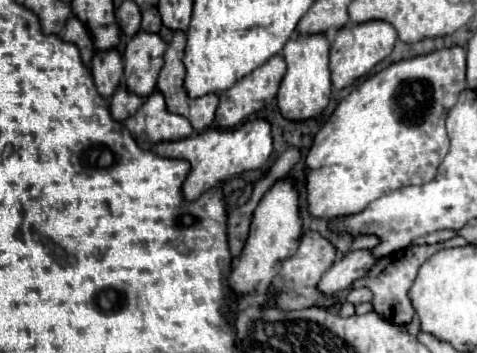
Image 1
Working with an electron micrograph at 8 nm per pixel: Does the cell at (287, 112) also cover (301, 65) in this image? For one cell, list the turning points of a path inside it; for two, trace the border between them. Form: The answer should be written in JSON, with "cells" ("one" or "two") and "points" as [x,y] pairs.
{"cells":"one","points":[[289,90]]}

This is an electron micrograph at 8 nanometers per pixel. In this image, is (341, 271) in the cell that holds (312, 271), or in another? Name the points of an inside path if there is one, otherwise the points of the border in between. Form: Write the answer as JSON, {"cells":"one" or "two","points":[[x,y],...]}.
{"cells":"two","points":[[337,259],[337,261],[335,261],[335,264],[322,276],[322,279],[318,284],[318,288],[328,296],[338,296]]}

